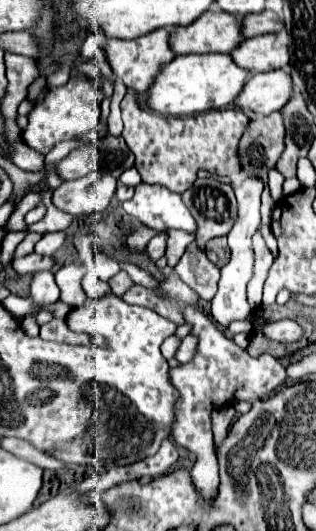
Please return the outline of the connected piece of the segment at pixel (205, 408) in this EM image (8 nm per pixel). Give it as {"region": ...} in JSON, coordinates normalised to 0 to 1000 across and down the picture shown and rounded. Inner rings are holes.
{"region":[[[589,578],[582,601],[608,608],[608,627],[633,638],[633,646],[620,672],[601,684],[570,687],[563,695],[538,695],[544,725],[557,725],[570,736],[570,755],[557,763],[570,766],[563,770],[570,778],[557,778],[557,804],[544,827],[551,834],[620,853],[627,864],[601,887],[608,910],[633,925],[639,940],[652,947],[671,947],[690,936],[690,913],[696,913],[668,797],[674,772],[709,763],[741,763],[753,755],[829,751],[835,744],[861,740],[892,718],[905,718],[905,695],[861,669],[791,672],[766,653],[753,653],[722,635],[709,635],[709,627],[684,620],[677,608],[620,578]]]}

